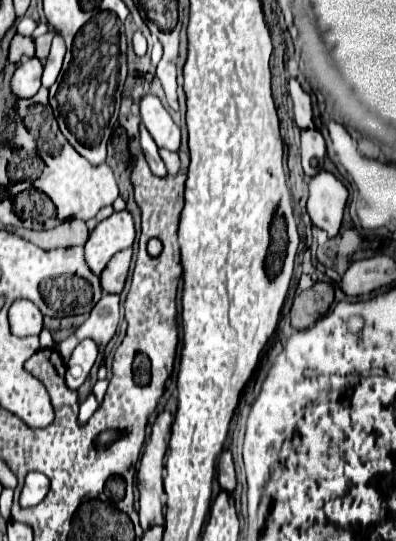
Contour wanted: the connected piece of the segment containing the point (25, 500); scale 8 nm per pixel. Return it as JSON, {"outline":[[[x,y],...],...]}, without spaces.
{"outline":[[[27,474],[20,495],[20,505],[23,508],[39,504],[49,492],[49,478],[45,474]]]}

